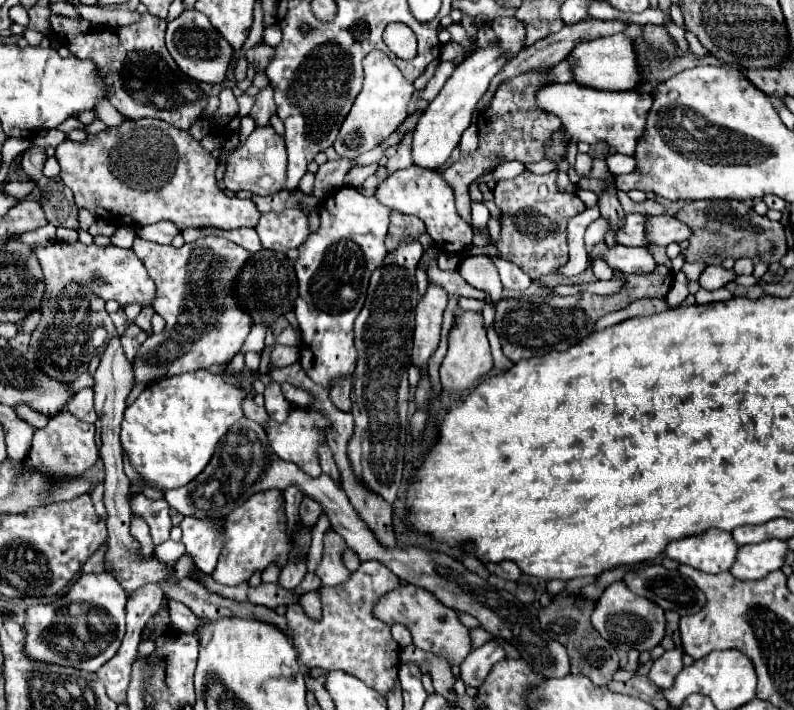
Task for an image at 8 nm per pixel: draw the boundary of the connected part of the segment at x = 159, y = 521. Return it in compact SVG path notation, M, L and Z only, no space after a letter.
M133 494L131 496L131 510L133 516L143 518L149 524L153 544L161 544L169 540L169 530L171 530L171 516L169 516L169 504L161 500L149 500L143 494Z

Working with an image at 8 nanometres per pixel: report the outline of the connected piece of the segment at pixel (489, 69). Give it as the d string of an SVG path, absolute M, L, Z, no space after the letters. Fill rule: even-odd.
M515 16L493 20L493 30L497 40L487 44L485 48L475 48L473 52L469 52L467 58L455 68L451 78L445 82L441 92L435 96L435 100L427 106L425 114L421 116L413 132L413 164L421 168L437 170L449 160L453 148L459 144L463 130L471 124L471 116L477 108L477 102L487 92L491 78L497 72L501 72L501 68L525 48L527 26Z

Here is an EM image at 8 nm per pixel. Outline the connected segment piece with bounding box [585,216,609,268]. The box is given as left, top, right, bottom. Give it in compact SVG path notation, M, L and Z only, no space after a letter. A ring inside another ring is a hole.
M603 216L597 218L597 220L589 226L589 230L587 230L587 234L585 234L585 247L588 257L587 268L591 266L589 254L591 253L592 246L593 244L597 244L597 242L601 242L601 240L605 238L607 228L609 228L609 220L603 218Z

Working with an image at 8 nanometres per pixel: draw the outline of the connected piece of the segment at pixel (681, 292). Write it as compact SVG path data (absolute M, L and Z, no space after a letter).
M677 272L677 274L675 274L673 288L671 288L671 292L667 294L665 302L667 302L669 308L675 308L675 306L679 306L679 304L685 300L687 294L689 294L689 290L687 290L687 278L685 278L683 272Z

